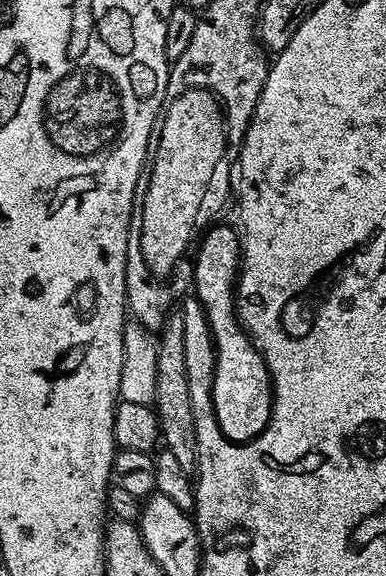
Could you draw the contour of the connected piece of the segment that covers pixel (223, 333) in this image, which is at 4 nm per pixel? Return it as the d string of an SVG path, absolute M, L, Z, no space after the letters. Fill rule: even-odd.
M227 225L210 226L203 237L193 267L191 287L205 313L215 345L211 401L222 435L233 445L254 440L267 427L274 407L274 383L263 355L237 317L237 280L243 257L241 237Z

